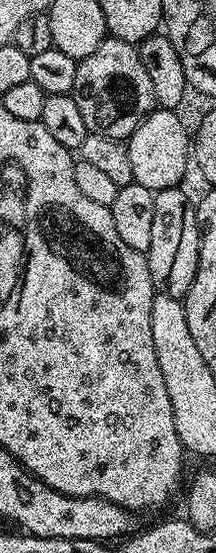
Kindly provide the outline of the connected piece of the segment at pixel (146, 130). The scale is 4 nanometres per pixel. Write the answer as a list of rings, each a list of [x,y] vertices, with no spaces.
[[[154,108],[127,139],[131,175],[136,184],[154,191],[176,189],[182,184],[185,172],[191,169],[191,133],[190,130],[185,130],[184,123],[177,116],[174,110]]]

